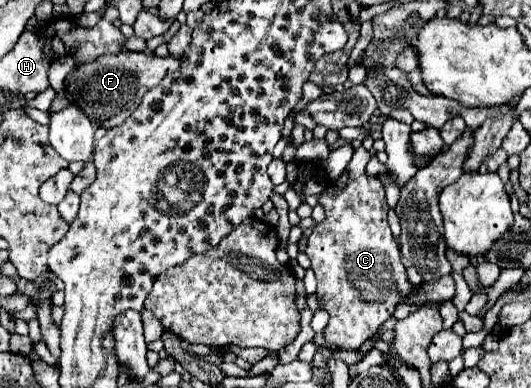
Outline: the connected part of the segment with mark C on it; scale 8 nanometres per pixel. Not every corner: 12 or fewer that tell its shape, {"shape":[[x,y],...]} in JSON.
{"shape":[[371,154],[319,194],[305,250],[325,338],[359,348],[413,288]]}

